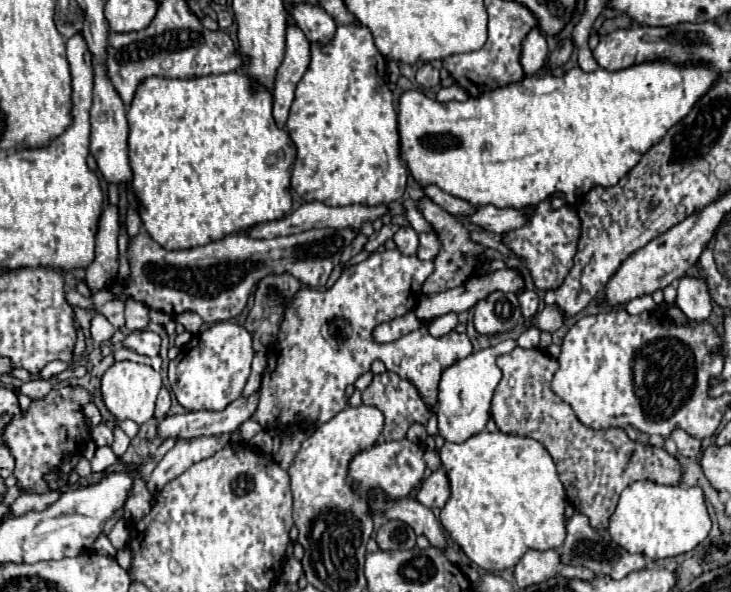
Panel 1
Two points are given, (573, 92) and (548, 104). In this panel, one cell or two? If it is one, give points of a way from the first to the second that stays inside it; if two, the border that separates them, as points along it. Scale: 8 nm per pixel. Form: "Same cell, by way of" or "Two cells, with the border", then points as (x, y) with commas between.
Same cell, by way of (573, 107), (555, 111)

